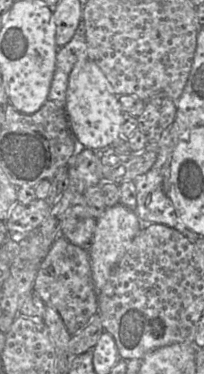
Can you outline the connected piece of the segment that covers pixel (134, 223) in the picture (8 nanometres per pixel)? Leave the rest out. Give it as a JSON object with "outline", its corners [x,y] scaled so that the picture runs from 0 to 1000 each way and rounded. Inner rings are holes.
{"outline":[[[578,543],[574,548],[539,553],[539,556],[520,556],[515,567],[505,570],[505,575],[480,583],[471,588],[471,607],[466,607],[466,618],[461,618],[461,631],[456,631],[456,644],[451,644],[451,655],[441,658],[431,676],[436,676],[436,687],[441,687],[441,701],[446,701],[446,727],[451,727],[451,746],[461,754],[461,765],[471,773],[471,783],[475,783],[475,797],[480,797],[480,781],[510,767],[510,762],[520,759],[554,717],[564,714],[564,709],[588,698],[588,693],[608,684],[608,679],[618,676],[623,666],[632,663],[647,642],[672,631],[672,626],[691,618],[696,612],[696,602],[701,596],[686,591],[686,586],[676,583],[667,567],[657,561],[637,561],[623,553],[613,553],[608,548]]]}

